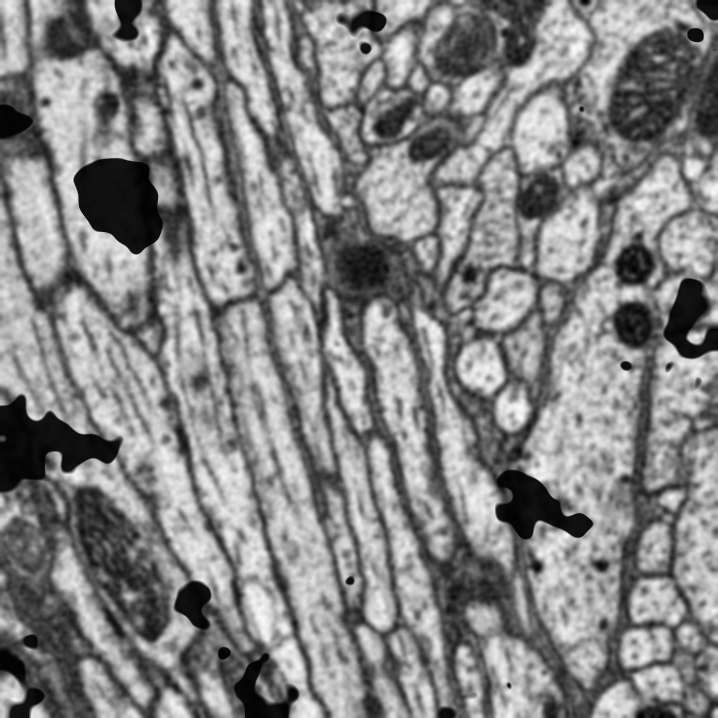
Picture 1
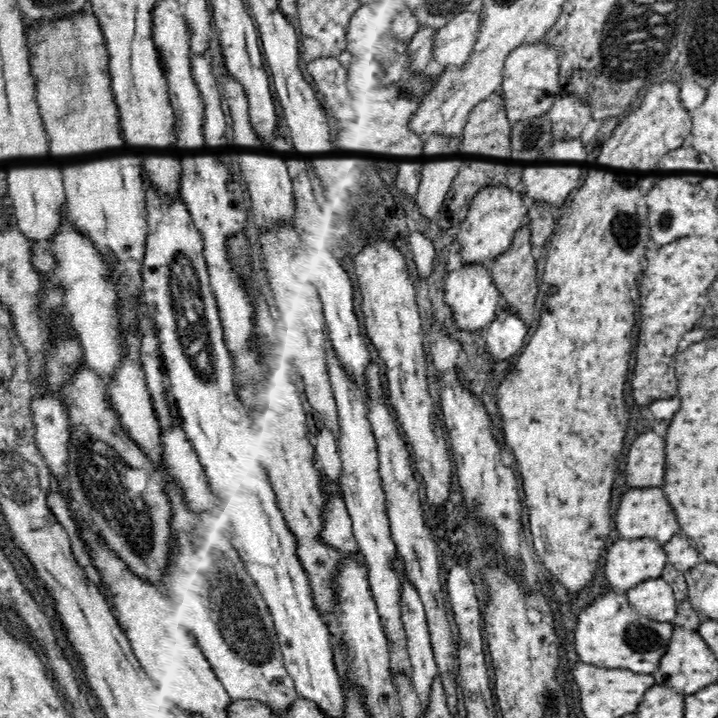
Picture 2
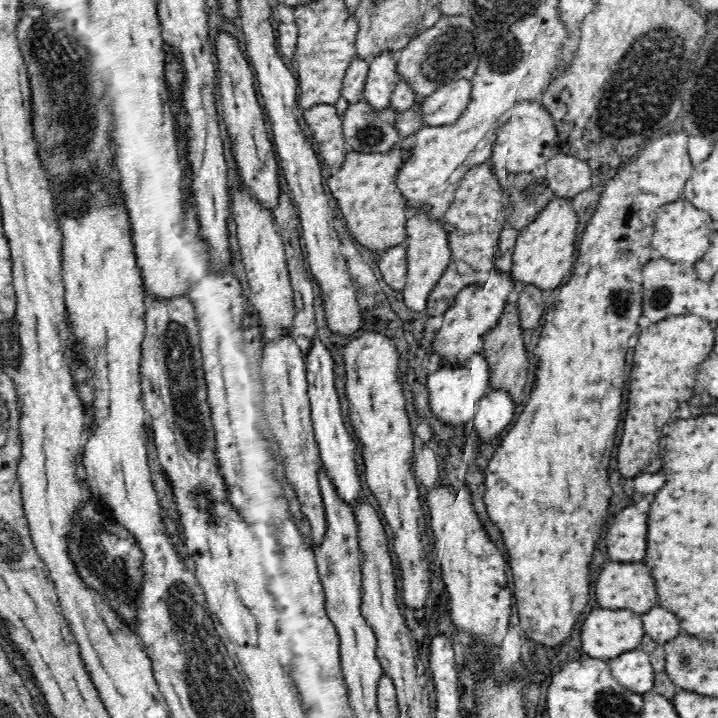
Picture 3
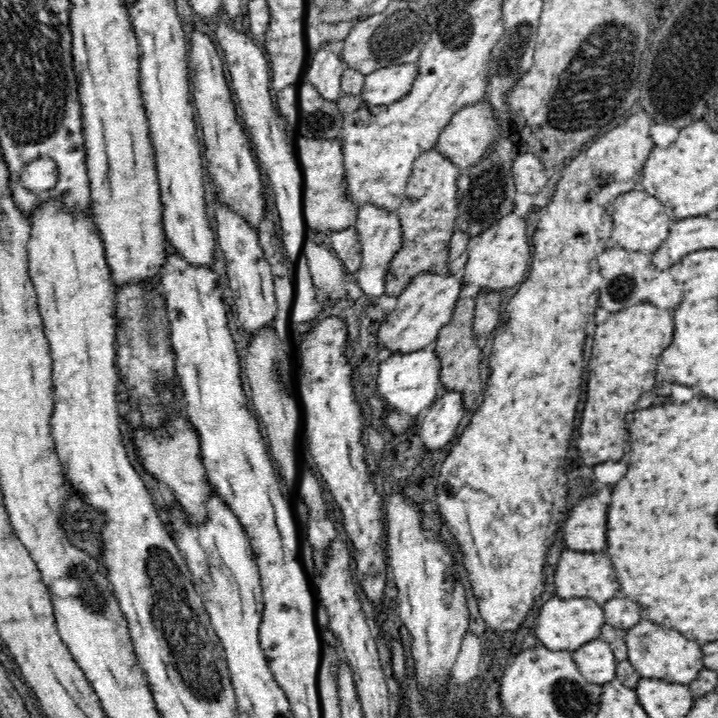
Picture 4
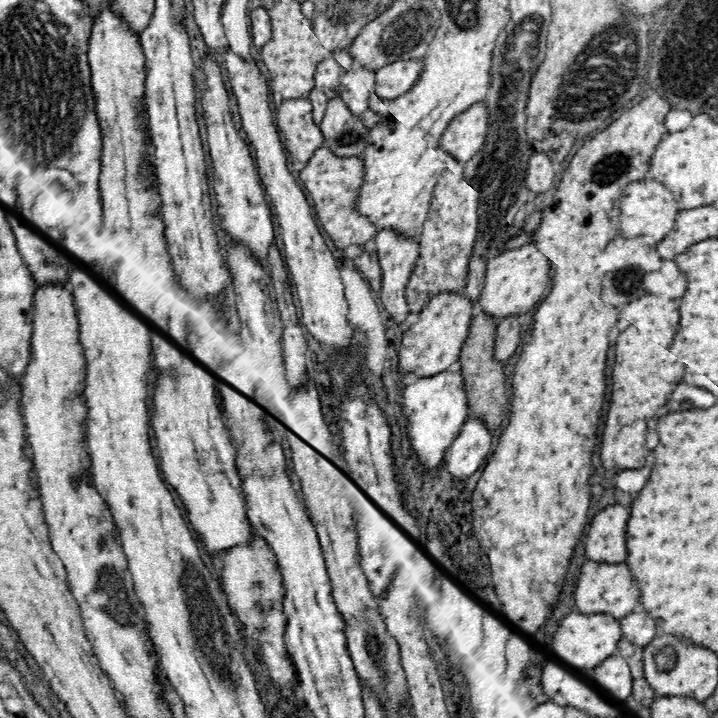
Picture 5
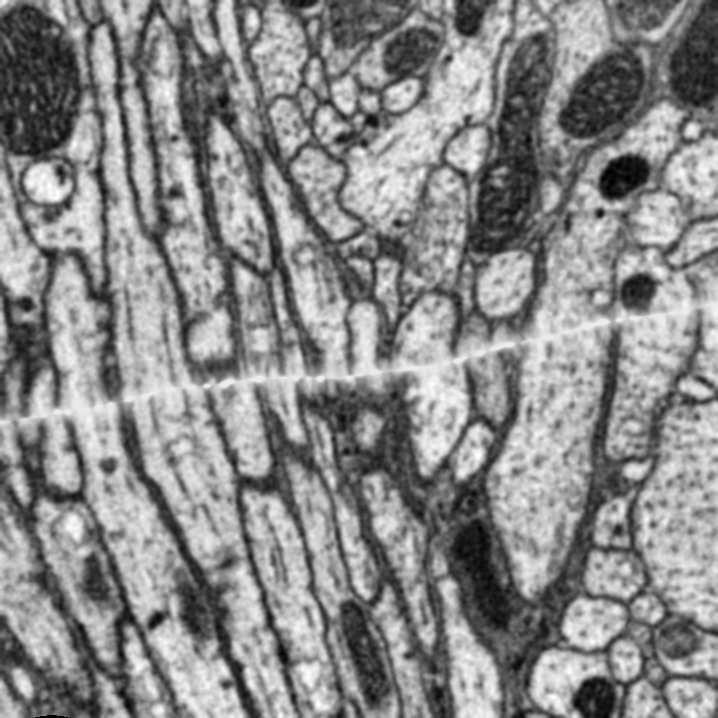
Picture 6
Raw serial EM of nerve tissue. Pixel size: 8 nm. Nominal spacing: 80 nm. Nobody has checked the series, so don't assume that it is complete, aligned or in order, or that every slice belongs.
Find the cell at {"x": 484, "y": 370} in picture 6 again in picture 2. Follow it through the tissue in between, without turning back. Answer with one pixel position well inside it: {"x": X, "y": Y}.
{"x": 515, "y": 274}

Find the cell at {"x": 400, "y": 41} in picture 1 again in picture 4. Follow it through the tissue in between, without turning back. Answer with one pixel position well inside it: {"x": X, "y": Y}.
{"x": 327, "y": 67}

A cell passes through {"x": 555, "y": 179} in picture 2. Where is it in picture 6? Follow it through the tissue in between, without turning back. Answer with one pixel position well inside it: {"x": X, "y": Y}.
{"x": 504, "y": 283}

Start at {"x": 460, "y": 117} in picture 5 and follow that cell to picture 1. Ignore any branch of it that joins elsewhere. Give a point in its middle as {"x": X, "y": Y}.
{"x": 541, "y": 141}

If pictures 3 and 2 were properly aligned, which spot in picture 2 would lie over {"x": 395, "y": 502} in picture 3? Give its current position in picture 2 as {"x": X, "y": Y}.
{"x": 412, "y": 422}

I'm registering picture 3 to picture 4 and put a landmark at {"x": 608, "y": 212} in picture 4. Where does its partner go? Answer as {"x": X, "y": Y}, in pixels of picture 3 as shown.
{"x": 649, "y": 222}

